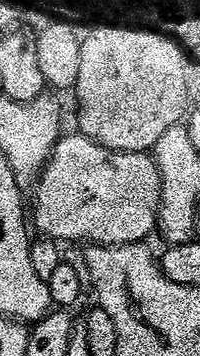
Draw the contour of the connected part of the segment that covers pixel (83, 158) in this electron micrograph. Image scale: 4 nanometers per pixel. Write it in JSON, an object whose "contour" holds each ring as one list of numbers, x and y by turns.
{"contour":[[80,133,68,135,58,139,53,146,49,162,39,176,33,203,31,199,32,230,61,245,81,243,95,247,122,247,145,243,148,235,158,230,161,213,161,174,156,159,152,154,139,151,112,151]]}

